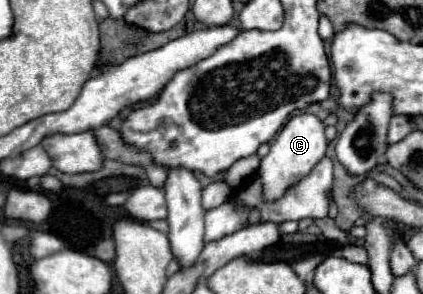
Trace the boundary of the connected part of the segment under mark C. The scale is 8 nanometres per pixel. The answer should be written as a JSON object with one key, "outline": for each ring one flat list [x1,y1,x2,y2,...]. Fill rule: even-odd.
{"outline":[[308,112,296,114,288,120,288,124,280,130,276,140,270,146,268,156,260,162,258,174,262,178,262,188,264,188,264,198,266,200,278,200,288,186,304,178,320,158,326,156,326,146,328,140,324,136,324,122]]}

